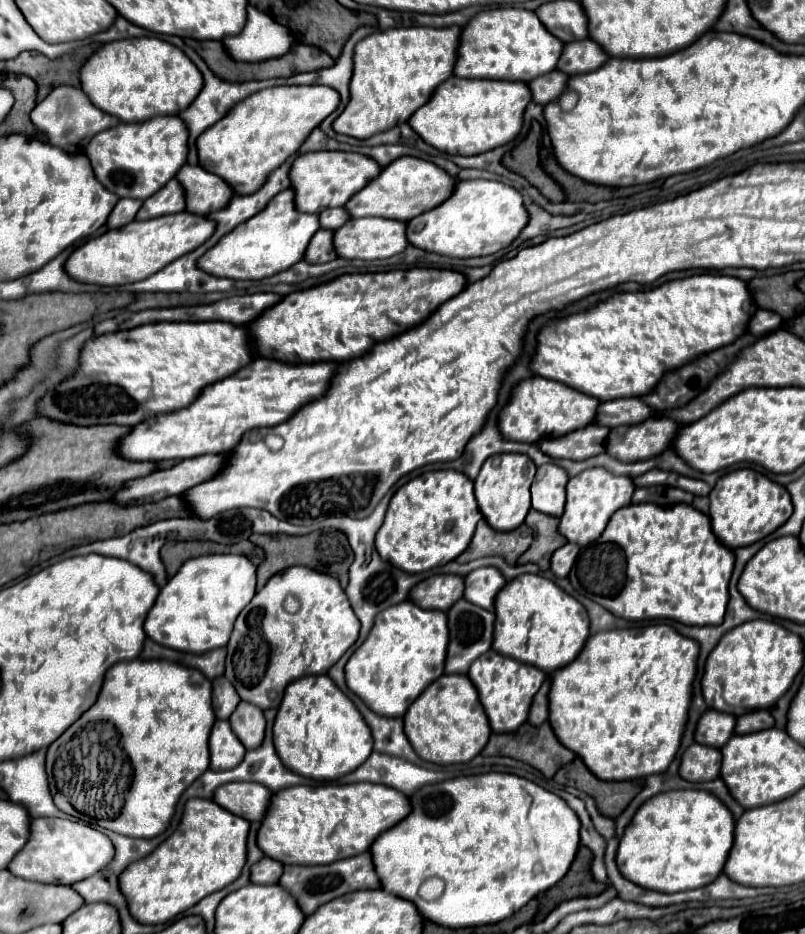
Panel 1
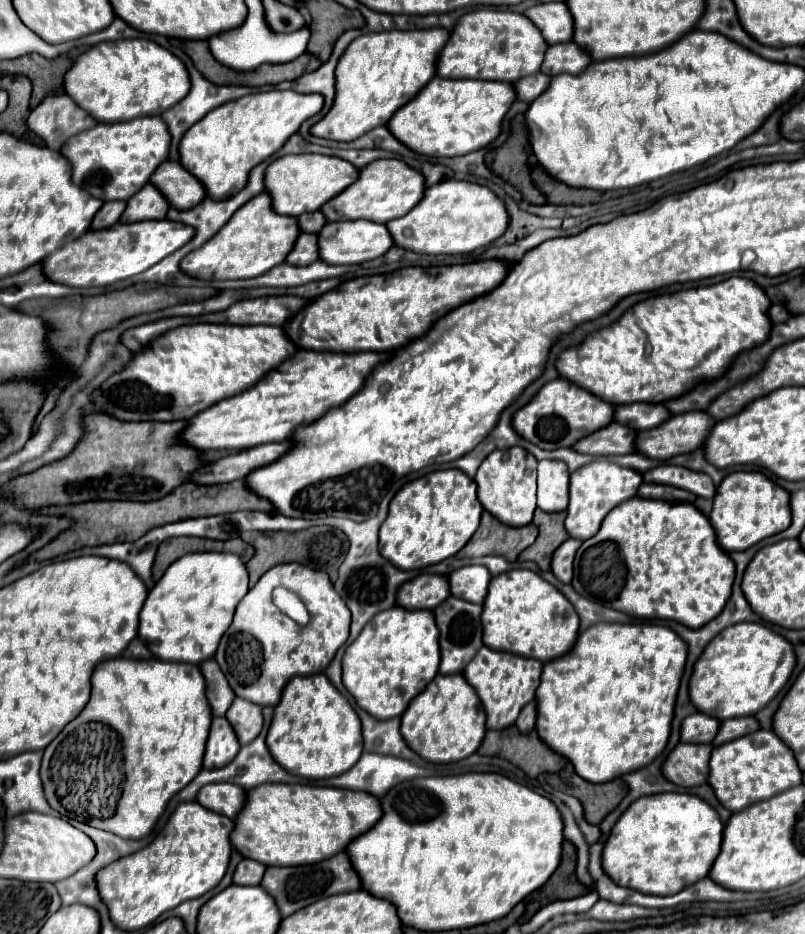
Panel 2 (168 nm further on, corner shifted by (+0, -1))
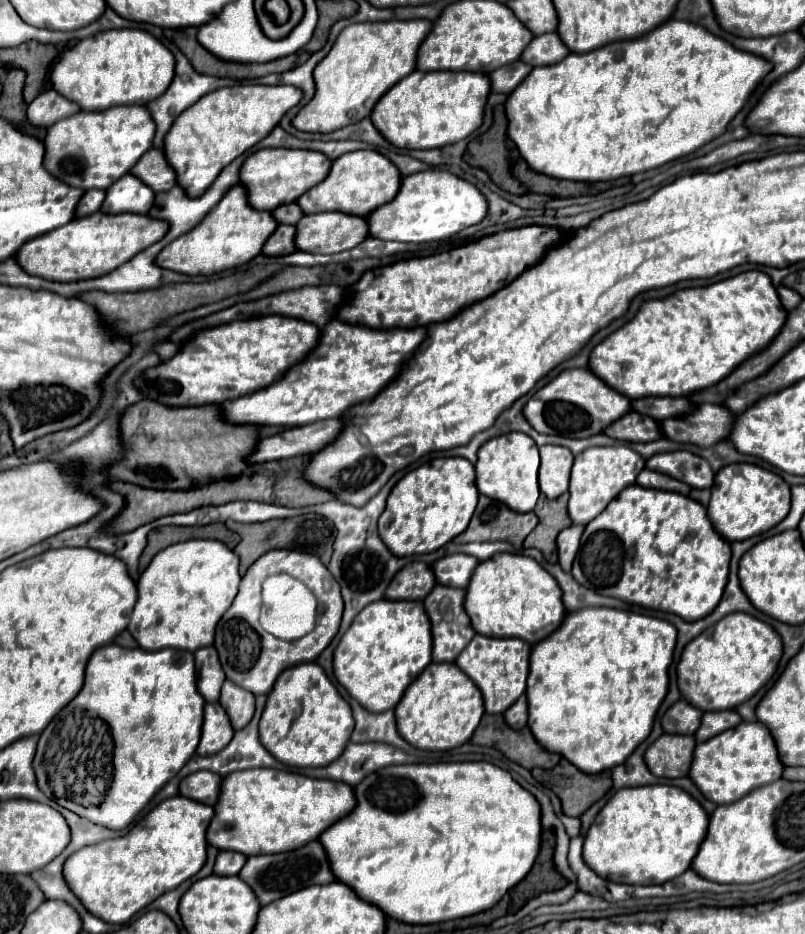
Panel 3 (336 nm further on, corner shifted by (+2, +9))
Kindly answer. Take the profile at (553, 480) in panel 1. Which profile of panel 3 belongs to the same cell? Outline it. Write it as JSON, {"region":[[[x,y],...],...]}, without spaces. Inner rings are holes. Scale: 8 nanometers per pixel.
{"region":[[[541,446],[541,468],[539,468],[539,488],[553,500],[567,492],[569,472],[573,466],[573,454],[563,446]]]}

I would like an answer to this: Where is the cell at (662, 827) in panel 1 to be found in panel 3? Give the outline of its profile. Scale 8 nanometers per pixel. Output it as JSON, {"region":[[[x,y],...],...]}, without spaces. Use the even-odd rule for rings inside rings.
{"region":[[[677,786],[621,788],[597,814],[583,844],[585,862],[607,880],[625,884],[665,884],[691,868],[709,828],[709,814]]]}

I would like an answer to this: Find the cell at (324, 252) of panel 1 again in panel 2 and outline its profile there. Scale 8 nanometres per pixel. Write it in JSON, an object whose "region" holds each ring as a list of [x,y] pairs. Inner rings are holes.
{"region":[[[299,234],[299,242],[295,242],[295,250],[291,250],[291,254],[287,254],[287,264],[293,266],[307,266],[311,262],[315,262],[317,256],[317,246],[315,246],[317,238],[315,234]]]}

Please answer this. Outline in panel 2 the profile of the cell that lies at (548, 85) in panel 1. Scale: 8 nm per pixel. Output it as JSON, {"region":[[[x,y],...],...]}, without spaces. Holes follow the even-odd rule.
{"region":[[[539,72],[539,74],[531,74],[531,78],[521,78],[519,82],[515,82],[513,90],[517,100],[533,102],[547,86],[549,86],[549,76]]]}

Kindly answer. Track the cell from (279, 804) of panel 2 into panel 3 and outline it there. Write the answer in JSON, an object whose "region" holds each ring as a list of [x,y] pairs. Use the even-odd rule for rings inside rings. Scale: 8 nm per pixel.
{"region":[[[273,768],[235,772],[221,782],[217,816],[209,824],[209,844],[245,856],[291,852],[317,840],[329,826],[351,814],[355,806],[353,788],[335,780],[317,780]]]}

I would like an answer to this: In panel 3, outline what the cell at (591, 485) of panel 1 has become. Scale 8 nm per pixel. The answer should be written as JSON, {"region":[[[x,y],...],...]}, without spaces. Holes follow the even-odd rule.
{"region":[[[597,446],[577,454],[569,484],[569,518],[573,524],[589,524],[623,488],[635,484],[635,478],[643,468],[645,460],[627,446]]]}

